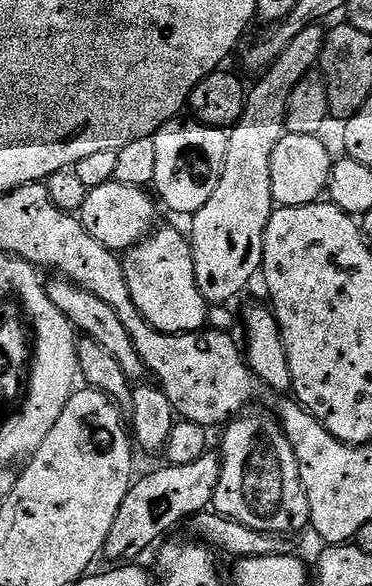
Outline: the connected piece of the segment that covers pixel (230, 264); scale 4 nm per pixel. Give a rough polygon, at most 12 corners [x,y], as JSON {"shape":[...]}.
{"shape":[[325,28],[249,88],[218,189],[191,216],[194,277],[231,304],[262,267],[270,161]]}

